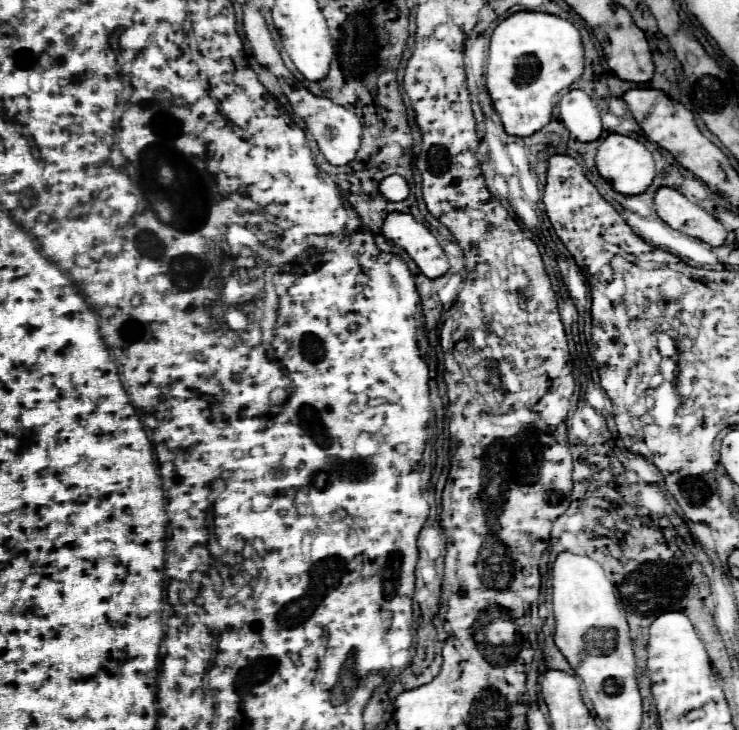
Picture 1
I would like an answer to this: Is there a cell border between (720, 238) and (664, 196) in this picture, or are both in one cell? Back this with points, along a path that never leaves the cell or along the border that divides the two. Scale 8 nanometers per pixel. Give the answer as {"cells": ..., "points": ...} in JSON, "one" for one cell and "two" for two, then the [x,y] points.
{"cells":"one","points":[[698,219]]}

